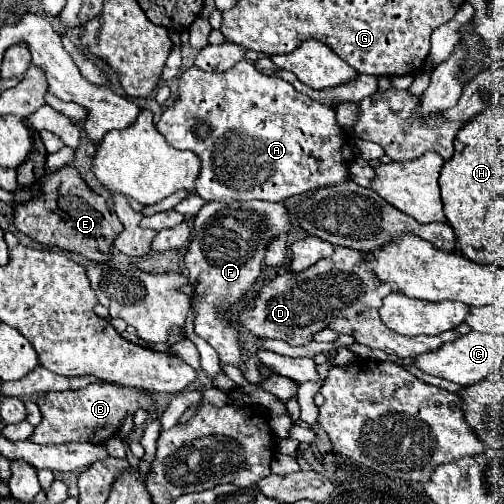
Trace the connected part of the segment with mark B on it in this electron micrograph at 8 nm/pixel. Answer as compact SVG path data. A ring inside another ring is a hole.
M90 383L84 389L76 391L56 391L56 393L46 393L38 397L38 407L42 411L42 423L34 429L30 441L38 445L62 445L62 443L92 443L92 445L104 445L108 439L116 437L124 419L134 415L138 409L146 409L148 413L156 411L156 401L152 399L150 393L144 393L142 389L128 389L112 383Z

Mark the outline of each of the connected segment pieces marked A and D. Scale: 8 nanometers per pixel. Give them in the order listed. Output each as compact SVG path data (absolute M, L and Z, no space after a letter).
M248 59L224 73L202 73L196 65L188 67L178 81L178 97L164 109L156 129L172 147L190 149L200 157L202 171L196 179L196 193L204 201L290 199L300 193L344 183L354 159L352 141L338 125L332 107L312 101L282 77L258 71Z
M336 247L332 257L320 259L306 271L284 273L272 279L256 295L254 305L240 313L238 319L258 337L280 339L288 345L308 345L314 335L336 321L336 317L354 317L370 307L380 309L388 293L392 293L392 285L372 273L372 261L366 261L364 251Z

